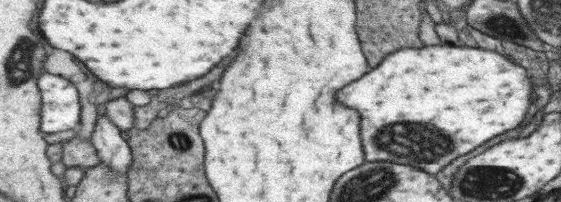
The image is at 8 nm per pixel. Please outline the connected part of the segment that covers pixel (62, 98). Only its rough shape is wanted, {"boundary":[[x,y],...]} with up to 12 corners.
{"boundary":[[44,73],[45,133],[76,133],[84,124],[80,93],[70,79]]}

